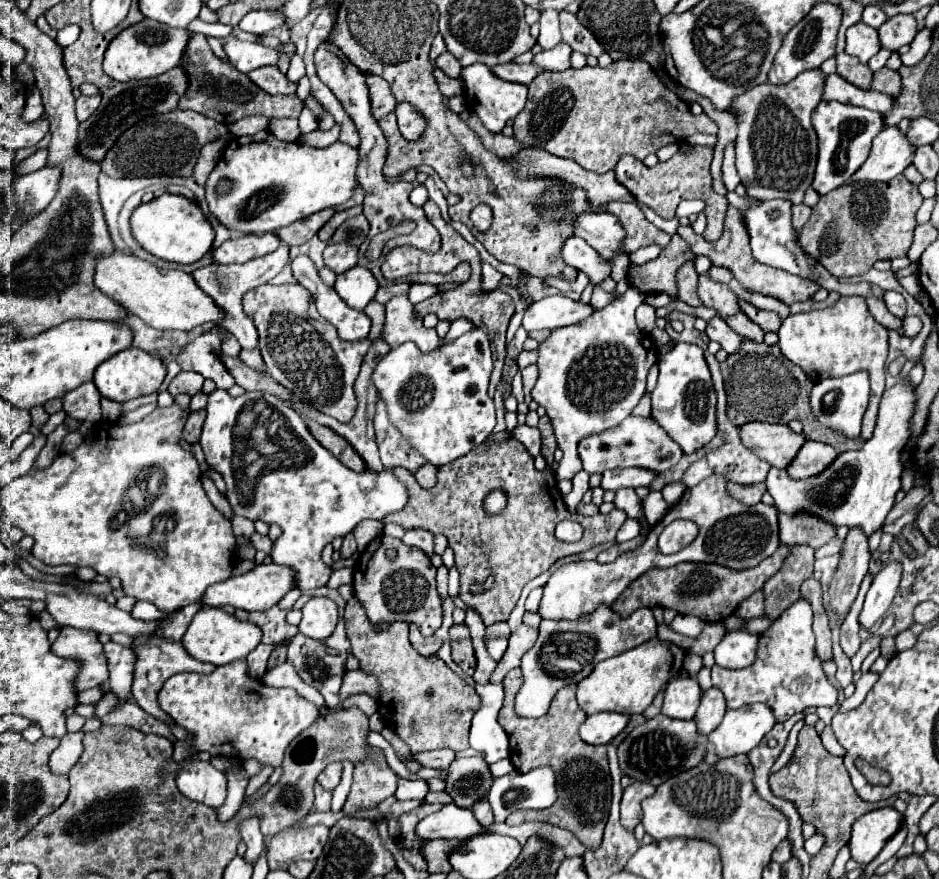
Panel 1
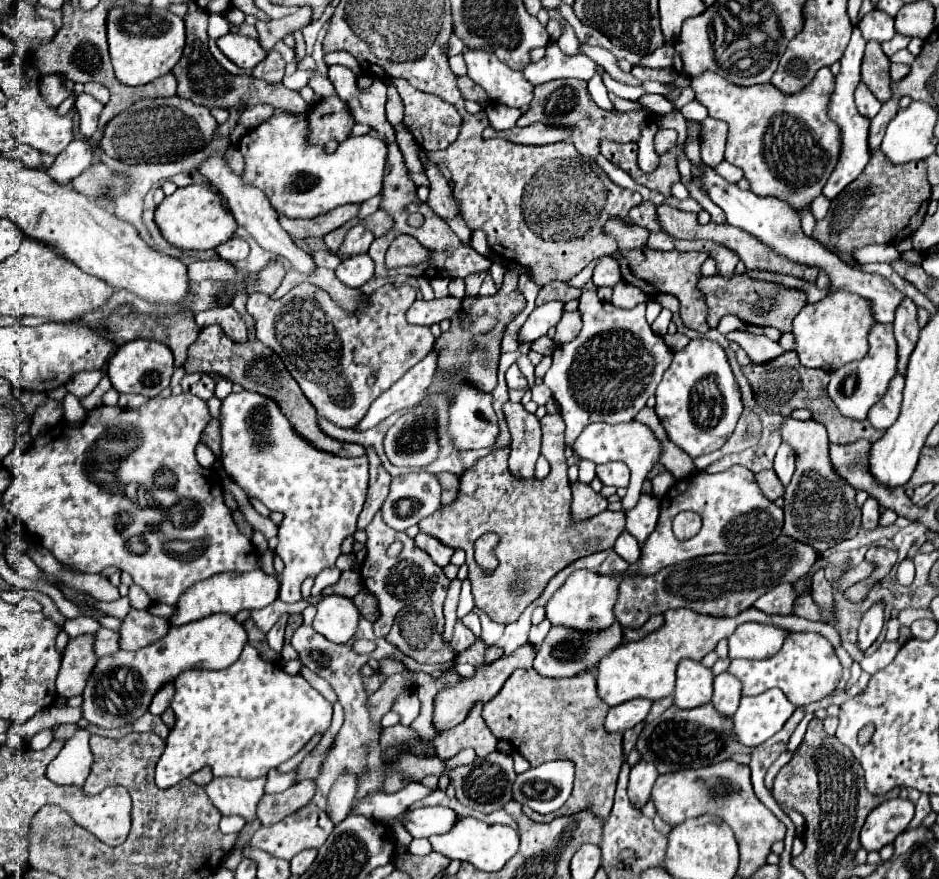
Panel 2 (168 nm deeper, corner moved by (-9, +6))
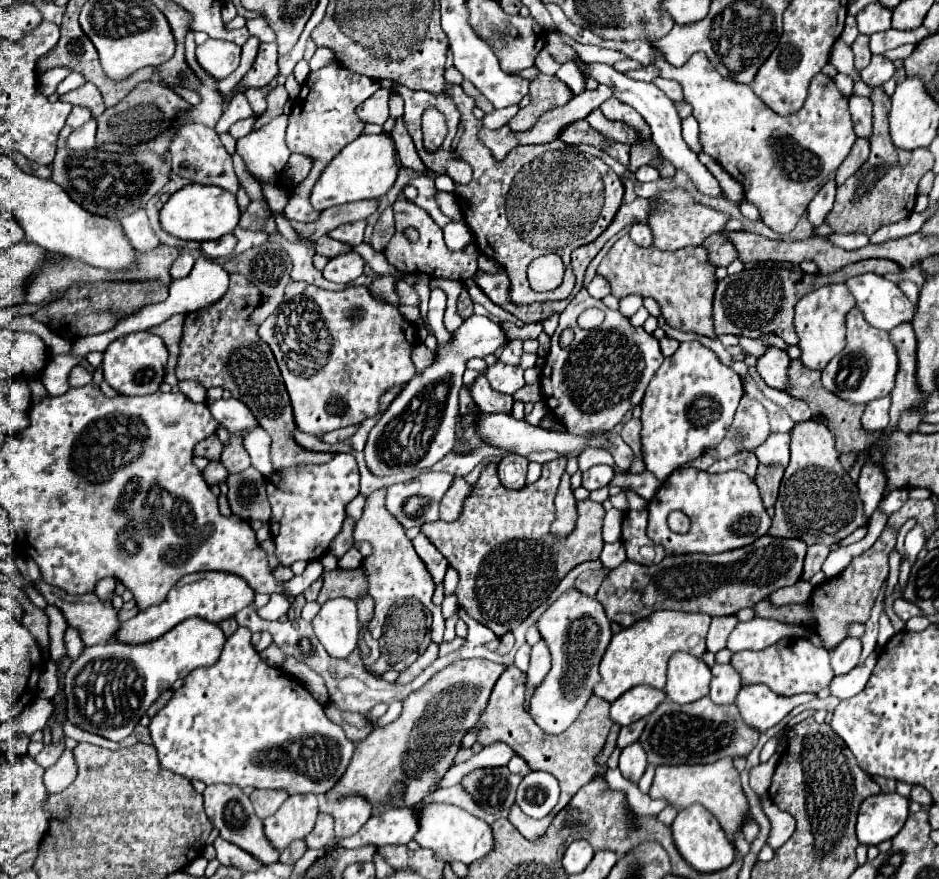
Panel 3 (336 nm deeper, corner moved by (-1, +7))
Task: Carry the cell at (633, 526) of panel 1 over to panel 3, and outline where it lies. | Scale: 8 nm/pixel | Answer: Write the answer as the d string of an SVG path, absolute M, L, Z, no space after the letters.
M613 542L613 544L605 544L603 552L601 552L601 564L607 568L615 568L619 564L623 564L627 560L625 548L621 542Z

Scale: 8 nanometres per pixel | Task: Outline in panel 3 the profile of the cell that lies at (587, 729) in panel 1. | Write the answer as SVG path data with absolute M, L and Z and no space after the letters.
M635 686L633 690L625 692L621 698L617 698L611 704L611 720L615 724L627 726L627 724L647 716L663 700L665 700L663 690L653 690L649 686Z

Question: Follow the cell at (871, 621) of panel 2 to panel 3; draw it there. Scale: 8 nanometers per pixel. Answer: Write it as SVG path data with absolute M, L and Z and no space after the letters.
M847 636L839 646L835 646L831 650L831 668L833 668L833 672L837 676L847 674L849 670L853 670L859 664L859 656L861 656L861 640Z

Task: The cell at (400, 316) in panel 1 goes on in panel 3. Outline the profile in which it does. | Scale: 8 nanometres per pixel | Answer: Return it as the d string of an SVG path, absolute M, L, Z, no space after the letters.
M289 282L283 302L263 324L259 324L257 332L275 354L297 418L297 428L315 436L375 416L379 412L379 396L387 388L405 384L415 376L411 352L417 344L417 328L405 322L395 304L373 296L367 286L349 286L341 292L329 292L307 282Z

